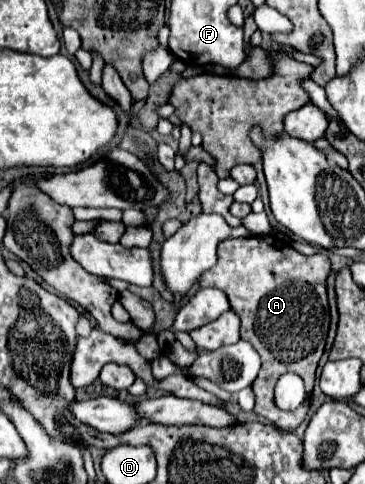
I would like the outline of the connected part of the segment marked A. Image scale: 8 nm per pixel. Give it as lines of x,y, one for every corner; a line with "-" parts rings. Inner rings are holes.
271,234
223,240
217,248
217,256
217,264
201,274
197,284
201,288
215,286
227,294
231,310
241,320
241,338
251,342
263,360
261,372
251,386
257,400
253,412
271,420
277,428
293,432
307,416
315,370
329,330
327,278
331,272
331,260
321,254
303,256
-
287,372
299,374
307,390
307,400
294,411
282,411
273,402
275,382

